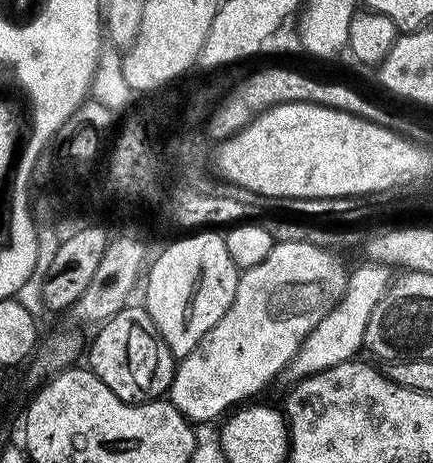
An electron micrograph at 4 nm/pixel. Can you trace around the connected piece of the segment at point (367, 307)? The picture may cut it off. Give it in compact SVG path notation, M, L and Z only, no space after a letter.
M365 261L362 267L349 271L349 284L345 287L345 296L337 302L335 309L319 321L315 329L303 341L303 345L295 353L287 368L290 380L306 379L320 371L331 369L340 363L348 363L354 358L357 350L365 347L365 330L367 321L371 321L371 313L375 313L375 305L387 293L391 282L390 268L376 261Z

